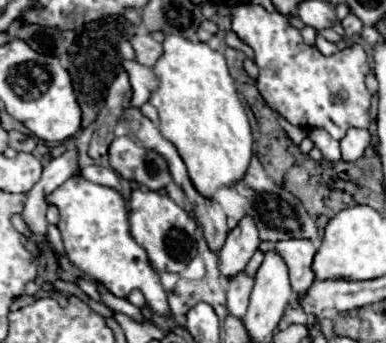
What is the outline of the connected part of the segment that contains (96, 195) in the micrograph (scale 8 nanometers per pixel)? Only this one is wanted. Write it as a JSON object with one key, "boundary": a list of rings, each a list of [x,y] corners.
{"boundary":[[[74,176],[56,188],[46,200],[59,210],[58,230],[62,234],[66,254],[76,268],[100,282],[118,298],[126,298],[134,288],[138,288],[154,312],[170,316],[160,274],[150,266],[146,250],[132,238],[126,202],[116,190],[88,182],[82,176]]]}

